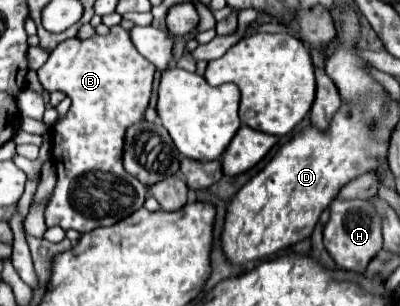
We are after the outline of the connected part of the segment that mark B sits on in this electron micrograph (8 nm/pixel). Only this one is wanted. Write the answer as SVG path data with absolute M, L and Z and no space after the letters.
M112 26L106 36L94 34L86 40L64 40L38 70L38 79L49 93L60 91L72 100L68 114L50 128L50 152L58 182L44 210L48 228L74 228L84 234L98 226L112 226L142 208L148 188L126 174L122 166L122 136L126 126L144 118L154 70L134 50L130 32L122 26Z

